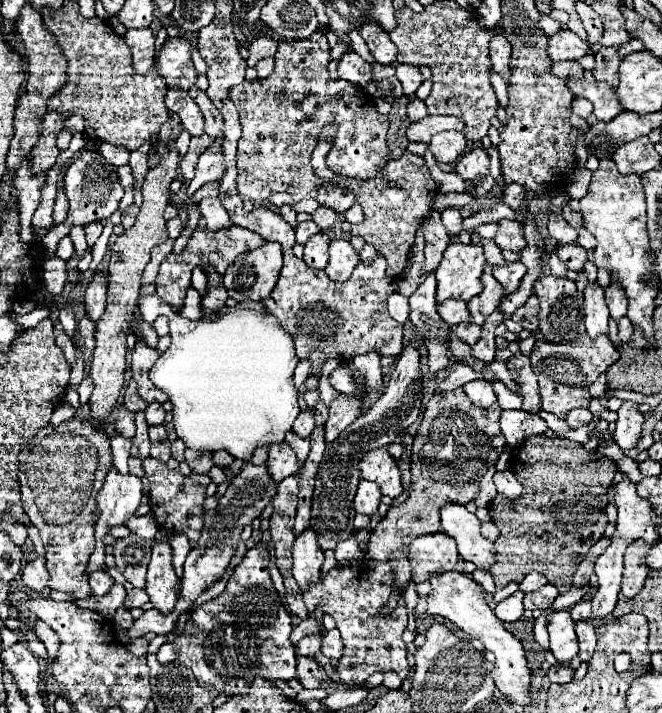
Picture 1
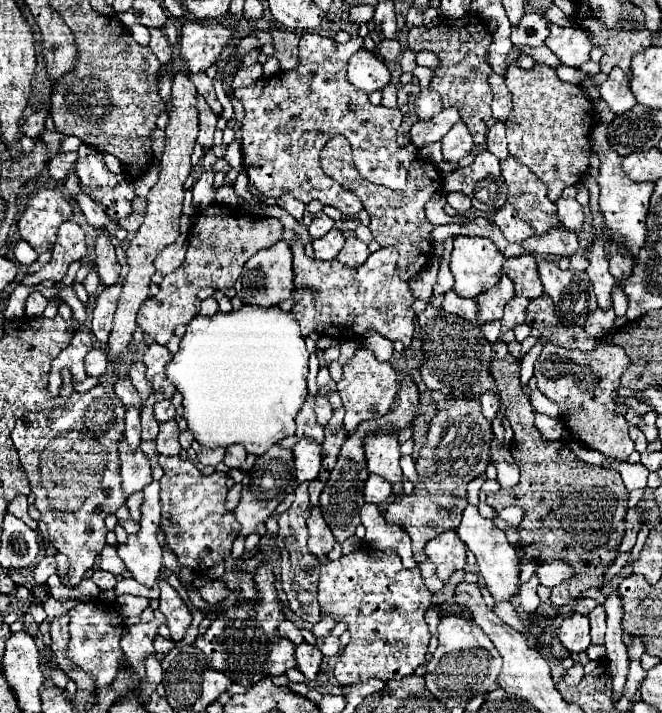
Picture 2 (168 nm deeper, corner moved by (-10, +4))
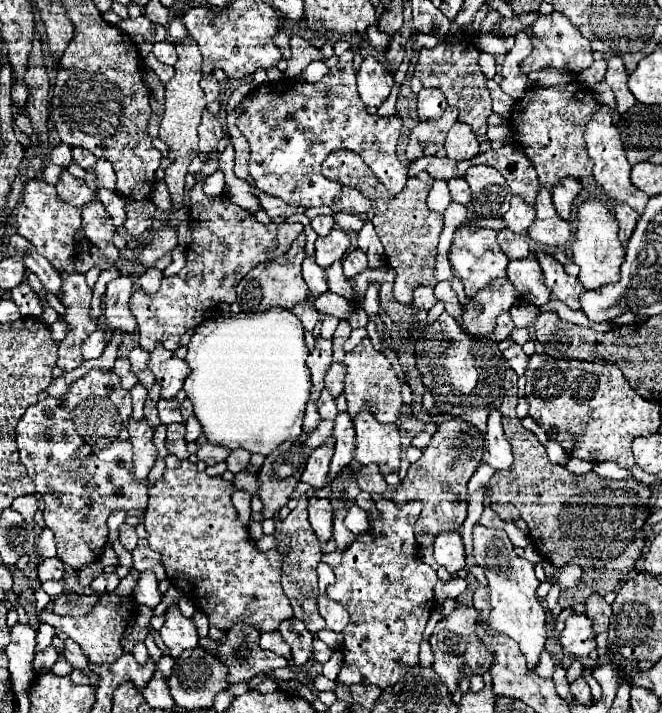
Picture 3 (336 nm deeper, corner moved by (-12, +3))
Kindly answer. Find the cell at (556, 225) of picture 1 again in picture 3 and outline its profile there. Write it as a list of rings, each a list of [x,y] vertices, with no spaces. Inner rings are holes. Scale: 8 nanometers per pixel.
[[[566,176],[564,180],[560,180],[554,188],[552,188],[552,200],[554,200],[554,206],[558,210],[558,214],[568,220],[570,218],[570,208],[572,208],[572,202],[574,198],[578,196],[580,192],[580,182],[572,176]]]

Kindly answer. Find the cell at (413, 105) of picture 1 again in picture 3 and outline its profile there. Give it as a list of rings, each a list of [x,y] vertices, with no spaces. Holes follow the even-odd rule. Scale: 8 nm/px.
[[[424,88],[418,92],[418,118],[420,120],[436,120],[448,108],[446,98],[436,88]]]

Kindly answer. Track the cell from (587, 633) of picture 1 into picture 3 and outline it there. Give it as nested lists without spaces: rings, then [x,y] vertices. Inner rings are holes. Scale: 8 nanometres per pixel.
[[[592,594],[588,600],[586,600],[586,616],[594,622],[594,632],[600,634],[608,628],[608,622],[610,622],[610,614],[612,614],[612,608],[610,604],[604,600],[604,596],[600,594]]]

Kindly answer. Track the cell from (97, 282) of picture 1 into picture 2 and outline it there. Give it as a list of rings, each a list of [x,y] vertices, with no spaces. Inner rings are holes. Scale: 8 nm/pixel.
[[[102,231],[98,235],[98,239],[96,239],[96,269],[98,269],[100,283],[104,287],[114,285],[120,279],[120,269],[122,267],[120,267],[120,263],[116,259],[110,233],[106,233],[106,231]]]

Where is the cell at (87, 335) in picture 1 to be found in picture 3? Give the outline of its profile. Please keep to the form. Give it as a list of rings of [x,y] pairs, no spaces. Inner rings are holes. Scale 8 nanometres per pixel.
[[[120,276],[108,282],[106,294],[104,294],[104,322],[110,330],[120,328],[124,334],[132,334],[136,330],[136,322],[128,304],[130,294],[132,294],[130,276]]]

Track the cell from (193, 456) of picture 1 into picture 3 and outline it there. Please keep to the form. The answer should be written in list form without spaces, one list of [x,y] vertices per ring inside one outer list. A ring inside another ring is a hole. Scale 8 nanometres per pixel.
[[[200,436],[200,438],[196,440],[196,444],[198,444],[196,456],[198,456],[202,462],[206,462],[208,466],[214,466],[214,464],[218,464],[218,462],[224,462],[224,460],[230,456],[230,450],[228,450],[226,446],[210,444],[206,436]]]

